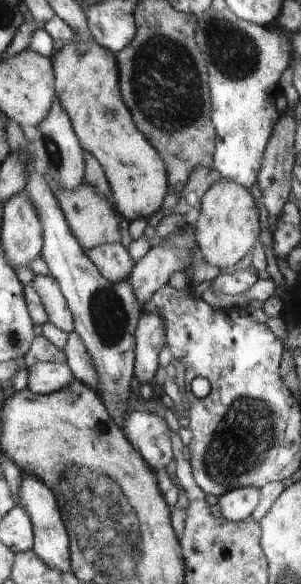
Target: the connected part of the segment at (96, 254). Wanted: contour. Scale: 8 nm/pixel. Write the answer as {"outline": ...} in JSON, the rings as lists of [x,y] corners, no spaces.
{"outline":[[[106,243],[95,246],[94,248],[84,249],[87,255],[91,257],[92,264],[96,265],[105,277],[116,284],[124,278],[129,278],[135,262],[130,258],[128,249],[122,246],[122,243]]]}

